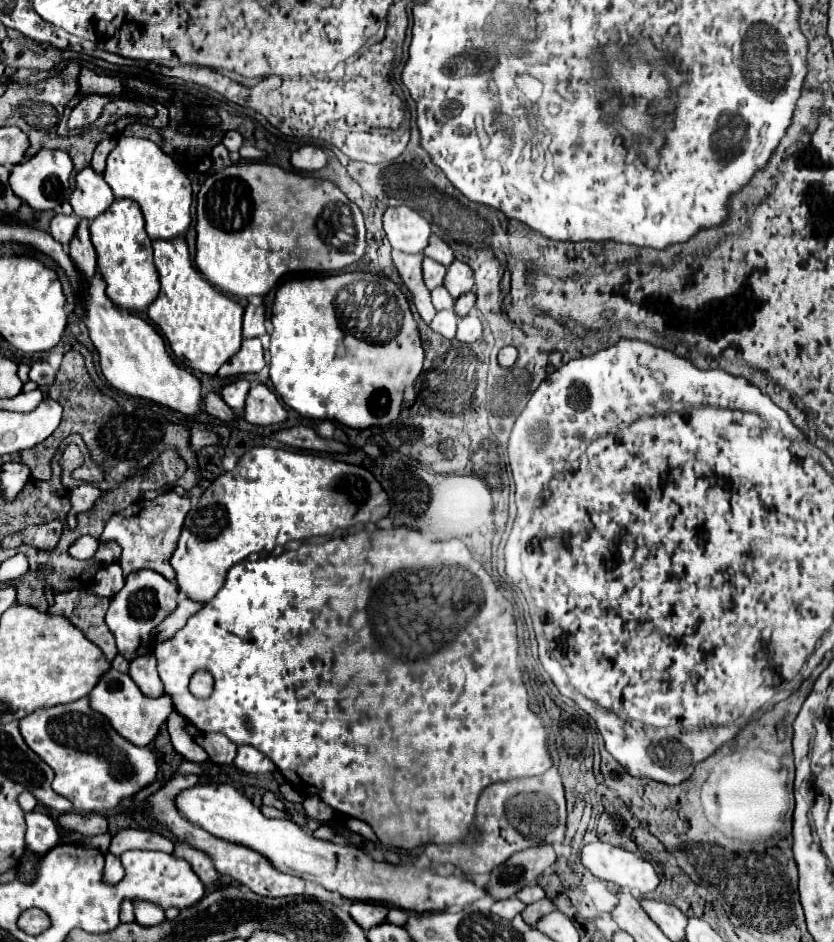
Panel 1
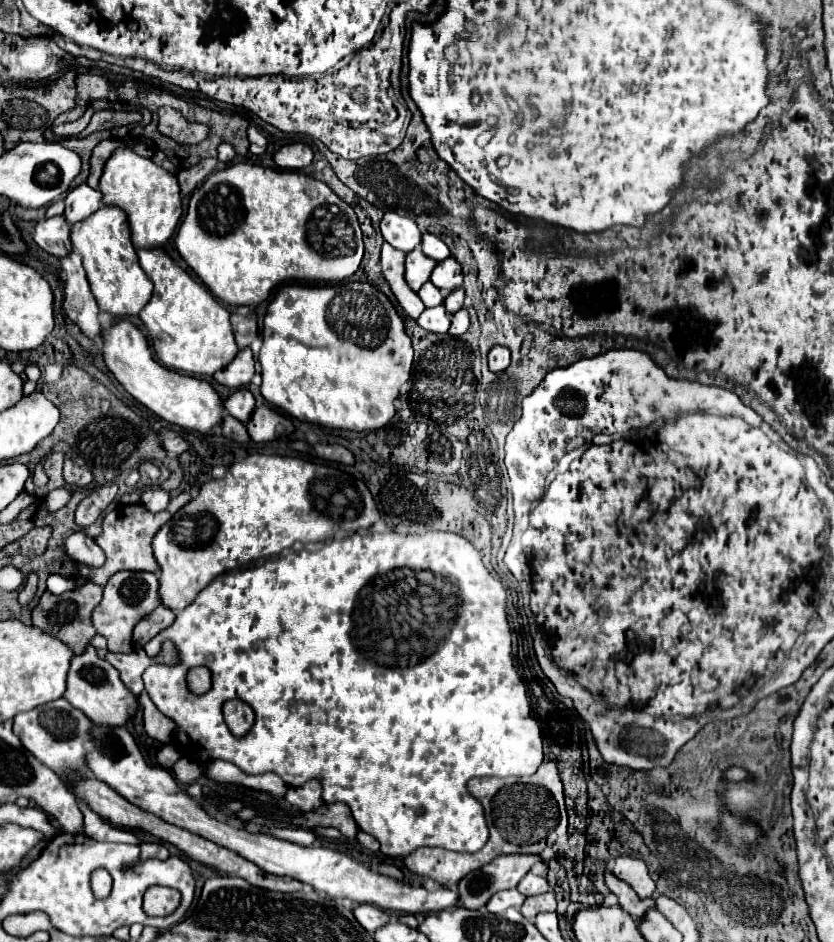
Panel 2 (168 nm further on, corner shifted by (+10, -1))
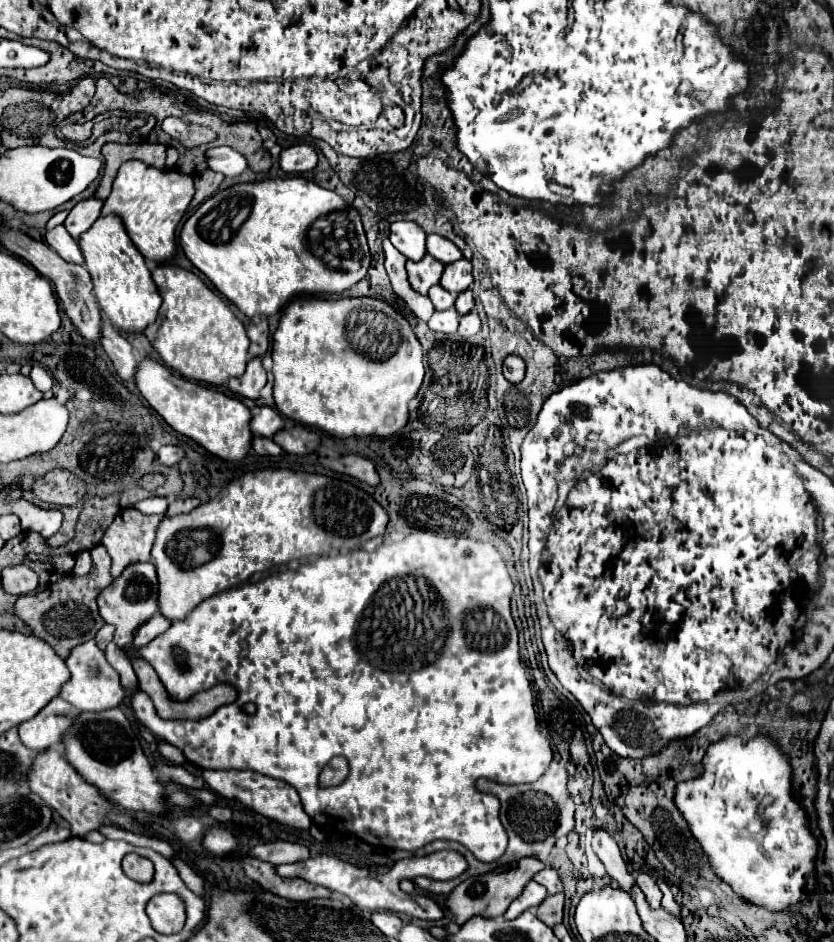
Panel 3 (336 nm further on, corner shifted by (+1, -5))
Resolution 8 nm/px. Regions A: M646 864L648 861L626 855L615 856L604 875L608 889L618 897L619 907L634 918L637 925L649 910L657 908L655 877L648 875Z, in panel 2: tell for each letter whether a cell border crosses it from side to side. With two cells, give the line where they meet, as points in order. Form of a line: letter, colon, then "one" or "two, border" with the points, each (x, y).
A: two, border (609, 866), (609, 869), (618, 878), (623, 880), (641, 897), (654, 896)

